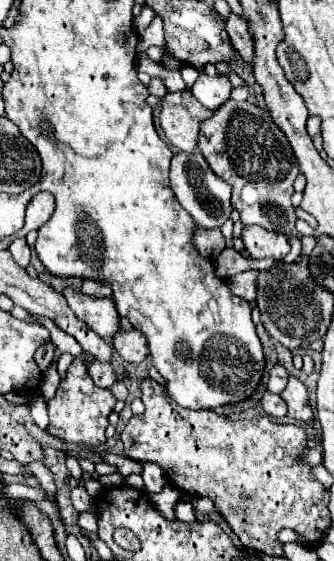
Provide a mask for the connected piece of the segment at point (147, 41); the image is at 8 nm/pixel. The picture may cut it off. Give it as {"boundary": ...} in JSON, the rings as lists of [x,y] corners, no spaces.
{"boundary":[[[155,16],[150,25],[139,36],[136,46],[136,54],[139,56],[151,46],[163,48],[165,45],[163,21],[159,16]]]}

